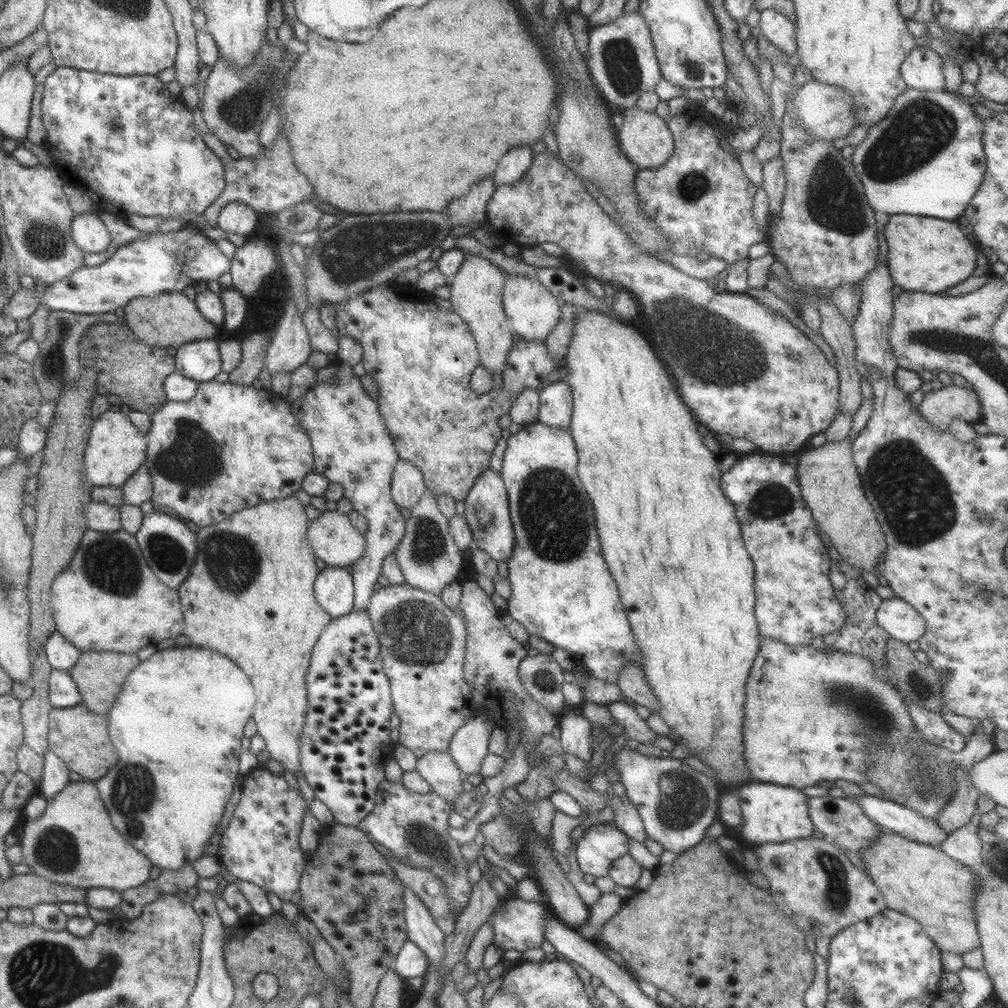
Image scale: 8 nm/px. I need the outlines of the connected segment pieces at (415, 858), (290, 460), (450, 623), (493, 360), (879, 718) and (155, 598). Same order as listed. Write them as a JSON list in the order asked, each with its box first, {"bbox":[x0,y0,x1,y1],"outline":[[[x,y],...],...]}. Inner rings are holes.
[{"bbox":[361,780,471,920],"outline":[[[383,780],[377,788],[374,800],[374,808],[362,821],[361,827],[369,832],[371,839],[390,850],[396,858],[405,859],[410,866],[417,869],[425,869],[435,874],[447,888],[447,899],[449,899],[449,917],[456,920],[459,913],[465,908],[470,896],[471,887],[467,879],[467,861],[460,852],[460,844],[448,834],[447,820],[452,814],[452,808],[437,794],[416,794],[404,788],[400,782],[387,782]]]},{"bbox":[144,380,313,527],"outline":[[[207,380],[198,383],[196,394],[189,401],[166,401],[150,415],[151,426],[145,434],[144,462],[153,484],[150,502],[157,504],[156,508],[173,510],[182,520],[205,527],[243,508],[287,498],[301,490],[303,477],[313,471],[313,450],[284,399],[266,386],[257,390],[252,385]]]},{"bbox":[365,584,475,760],"outline":[[[389,584],[371,593],[365,609],[379,641],[381,668],[390,684],[390,697],[399,718],[397,744],[409,749],[417,760],[427,752],[447,751],[453,733],[475,712],[470,706],[471,691],[463,679],[465,625],[461,617],[449,610],[439,595],[409,586]]]},{"bbox":[446,254,514,372],"outline":[[[465,254],[455,277],[450,278],[446,287],[451,293],[450,306],[453,312],[467,324],[469,333],[474,339],[479,356],[479,364],[493,372],[502,372],[507,352],[511,350],[514,331],[508,325],[507,317],[501,305],[501,288],[506,274],[497,266],[482,258],[479,254]]]},{"bbox":[741,638,923,790],"outline":[[[769,638],[760,640],[759,650],[753,659],[751,668],[749,668],[749,676],[745,680],[745,704],[743,706],[741,733],[743,733],[744,762],[750,773],[751,782],[772,783],[801,790],[814,787],[821,781],[844,780],[851,783],[865,783],[866,776],[864,775],[866,771],[872,770],[872,758],[868,758],[870,754],[868,751],[885,749],[886,746],[919,743],[923,737],[913,725],[900,692],[895,687],[891,687],[891,683],[885,683],[881,677],[875,677],[875,669],[873,669],[873,663],[871,663],[869,657],[841,651],[825,653],[825,650],[815,649],[810,644],[789,645]]]},{"bbox":[50,528,183,654],"outline":[[[87,528],[67,568],[55,576],[50,588],[50,606],[56,631],[80,651],[136,654],[141,646],[167,638],[174,639],[182,634],[183,612],[176,589],[165,586],[153,574],[134,536],[121,529],[115,532],[97,532]]]}]

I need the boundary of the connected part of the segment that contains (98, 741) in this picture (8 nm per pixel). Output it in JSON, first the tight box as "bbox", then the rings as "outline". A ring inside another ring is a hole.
{"bbox":[48,702,117,782],"outline":[[[81,702],[67,708],[53,708],[48,714],[48,748],[65,767],[81,778],[93,782],[101,778],[117,762],[114,746],[109,741],[107,715],[93,714]]]}

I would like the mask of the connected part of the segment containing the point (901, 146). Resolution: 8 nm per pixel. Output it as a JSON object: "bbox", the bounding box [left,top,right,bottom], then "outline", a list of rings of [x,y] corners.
{"bbox":[849,87,986,221],"outline":[[[905,87],[895,98],[889,112],[867,129],[865,138],[854,147],[849,157],[855,174],[862,182],[865,200],[871,210],[887,215],[911,214],[953,221],[963,215],[983,180],[986,168],[981,143],[983,121],[975,115],[971,105],[963,102],[960,94],[953,95],[945,88],[922,91]]]}

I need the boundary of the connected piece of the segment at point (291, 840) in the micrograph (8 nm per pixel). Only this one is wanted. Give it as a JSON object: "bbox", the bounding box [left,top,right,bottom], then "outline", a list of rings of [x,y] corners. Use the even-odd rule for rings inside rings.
{"bbox":[216,765,307,907],"outline":[[[260,765],[256,767],[251,772],[245,774],[243,777],[242,789],[240,790],[240,800],[237,802],[237,806],[235,806],[235,810],[233,812],[233,817],[231,818],[227,828],[222,832],[220,843],[218,844],[218,849],[216,850],[216,855],[218,860],[222,864],[223,868],[231,873],[232,876],[236,878],[236,880],[249,882],[251,885],[259,886],[259,888],[267,891],[271,891],[278,896],[278,898],[283,902],[283,904],[293,904],[297,905],[297,907],[301,906],[301,895],[299,893],[298,883],[303,875],[303,870],[306,862],[306,854],[301,852],[301,848],[299,848],[298,844],[298,836],[301,830],[302,819],[304,818],[305,810],[307,810],[307,803],[303,801],[303,796],[293,789],[291,789],[287,782],[285,782],[284,778],[281,776],[275,776],[275,774],[271,774],[269,770],[265,769],[264,766]]]}

